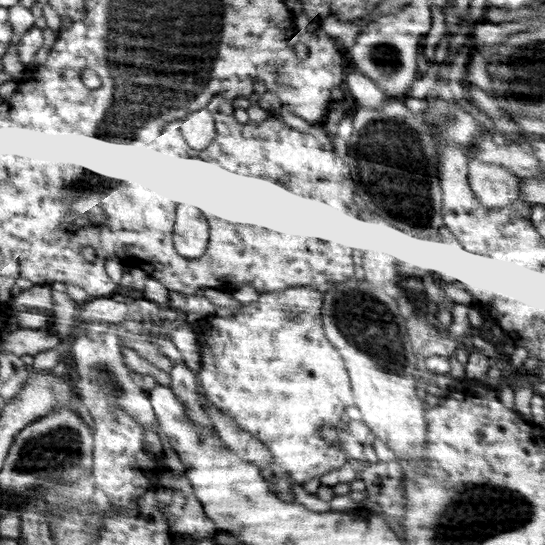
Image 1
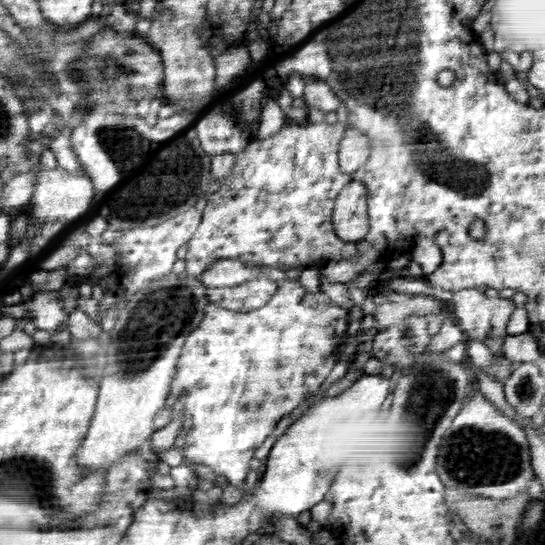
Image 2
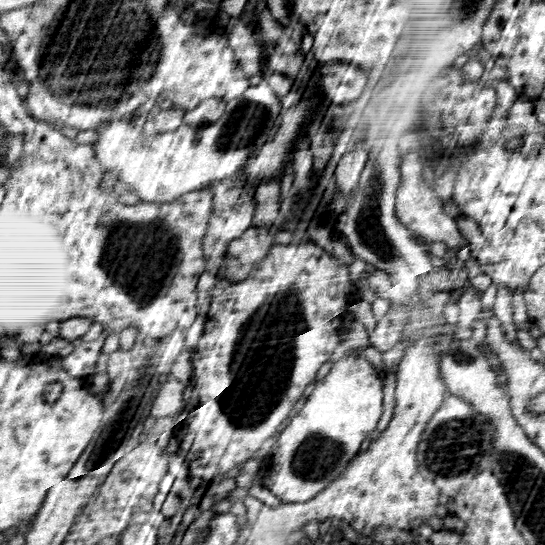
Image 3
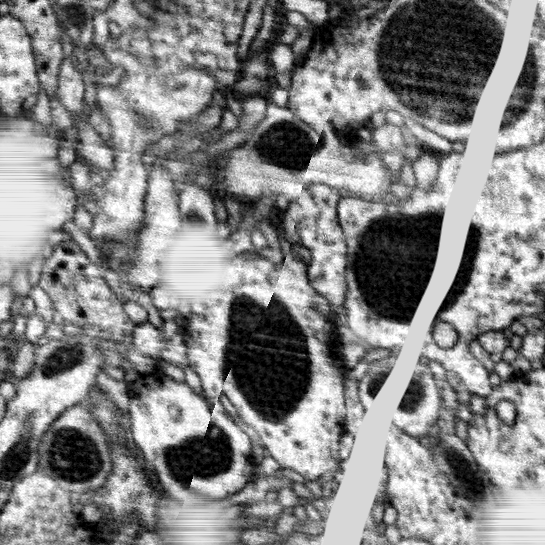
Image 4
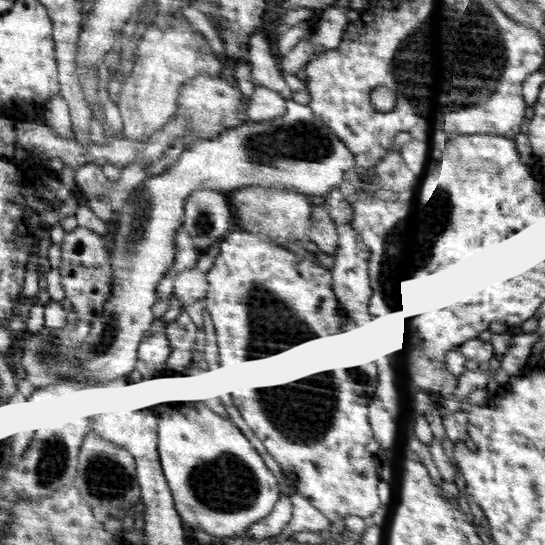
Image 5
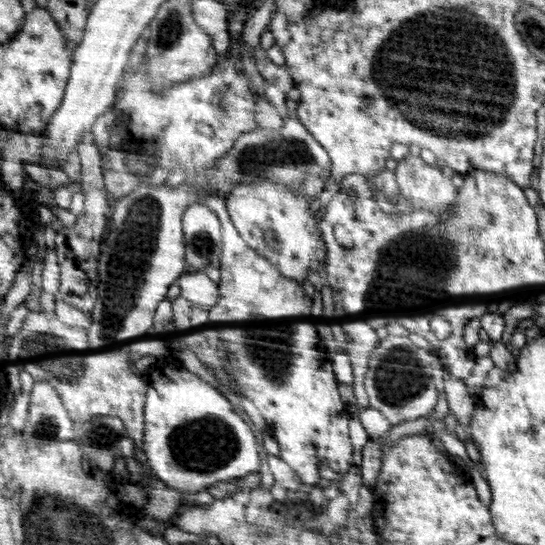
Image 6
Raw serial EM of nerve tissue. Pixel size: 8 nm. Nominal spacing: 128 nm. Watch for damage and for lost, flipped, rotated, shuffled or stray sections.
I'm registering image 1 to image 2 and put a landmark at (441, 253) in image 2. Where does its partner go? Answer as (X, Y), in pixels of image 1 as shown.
(103, 257)

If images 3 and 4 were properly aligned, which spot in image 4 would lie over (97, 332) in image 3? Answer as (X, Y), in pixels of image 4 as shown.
(463, 348)

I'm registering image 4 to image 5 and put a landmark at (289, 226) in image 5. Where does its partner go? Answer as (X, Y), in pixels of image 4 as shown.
(269, 234)

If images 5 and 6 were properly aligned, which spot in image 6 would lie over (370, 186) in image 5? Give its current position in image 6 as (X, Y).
(357, 199)

